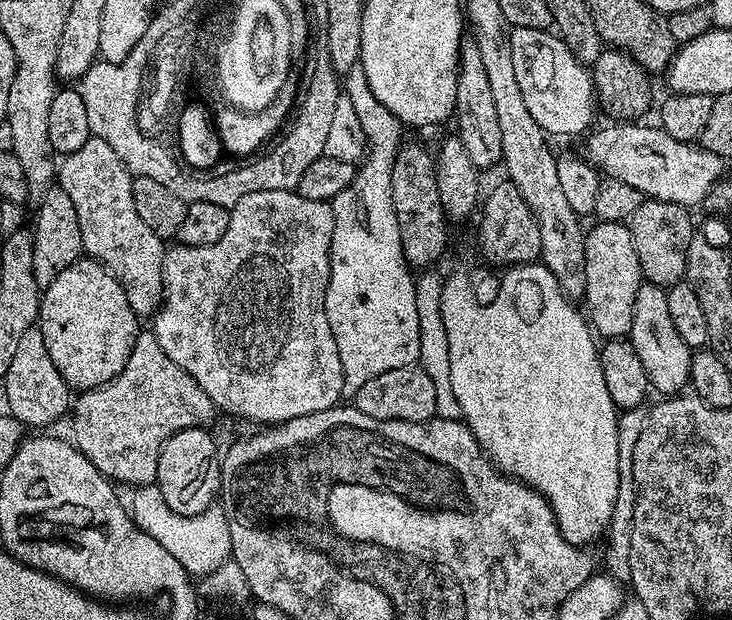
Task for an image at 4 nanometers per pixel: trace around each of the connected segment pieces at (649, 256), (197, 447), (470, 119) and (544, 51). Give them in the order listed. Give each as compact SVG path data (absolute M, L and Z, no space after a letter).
M645 198L642 206L638 206L638 210L634 210L632 217L626 221L630 238L634 238L641 277L647 283L667 290L685 279L686 254L694 239L692 220L688 217L688 212L689 209L683 204Z
M187 428L174 434L160 447L156 484L174 514L202 514L217 503L220 495L220 461L216 444L204 428Z
M472 38L465 39L459 45L460 69L458 70L458 94L454 121L460 129L458 135L462 146L466 146L466 154L470 154L470 162L478 170L492 168L503 161L502 126L498 126L498 117L494 106L494 93L490 90L490 81L486 78L485 63L482 62L481 51Z
M513 27L508 40L513 51L515 77L534 122L541 126L556 124L558 131L569 132L572 136L587 133L593 127L592 104L594 108L589 69L576 61L559 35L551 31Z

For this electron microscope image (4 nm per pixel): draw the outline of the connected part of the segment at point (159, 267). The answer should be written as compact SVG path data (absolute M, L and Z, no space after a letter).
M93 136L74 154L63 157L58 164L58 187L70 194L74 210L78 210L78 226L82 226L85 257L97 260L126 290L126 302L138 318L155 317L164 298L165 241L134 210L133 175L122 158L102 138Z

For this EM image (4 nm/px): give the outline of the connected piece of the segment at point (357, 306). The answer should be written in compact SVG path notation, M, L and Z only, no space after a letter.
M355 66L349 69L342 80L342 92L343 95L350 98L350 103L354 105L354 111L357 112L358 118L362 122L362 134L366 141L366 155L362 163L357 167L356 176L350 182L350 186L346 186L346 190L342 190L342 194L338 194L330 201L332 213L334 214L334 238L332 239L332 249L330 250L330 282L326 286L326 302L324 305L326 306L326 318L330 322L330 334L334 334L334 343L338 346L338 358L342 362L345 393L354 394L365 382L370 382L370 378L376 377L377 374L386 374L386 370L398 370L398 366L416 364L420 359L420 335L418 334L416 281L413 269L404 257L402 238L398 234L398 218L394 214L394 202L392 201L392 167L394 166L396 152L402 147L402 139L400 140L402 125L397 116L390 114L390 110L386 110L386 106L382 106L382 102L378 102L378 98L374 98L374 94L364 77L363 68Z

